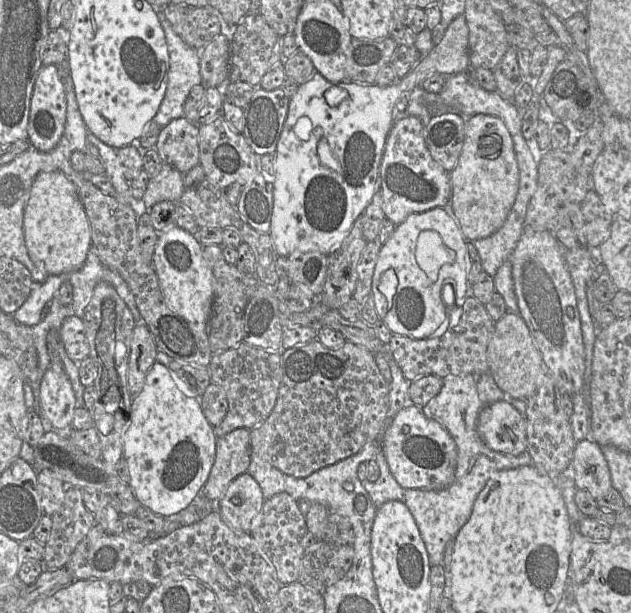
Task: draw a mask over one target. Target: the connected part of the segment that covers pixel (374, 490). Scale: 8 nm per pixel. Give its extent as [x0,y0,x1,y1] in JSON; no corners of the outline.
[361,440,404,508]

